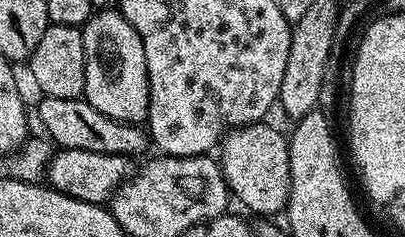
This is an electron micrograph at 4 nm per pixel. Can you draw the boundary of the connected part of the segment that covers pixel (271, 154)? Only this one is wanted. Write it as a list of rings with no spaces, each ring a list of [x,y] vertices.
[[[267,122],[247,124],[244,128],[233,128],[221,141],[221,147],[217,152],[219,169],[227,183],[228,193],[235,196],[251,212],[256,212],[259,218],[275,218],[282,213],[287,206],[287,199],[291,193],[291,179],[289,178],[289,146],[288,137],[283,136],[275,128],[270,128]]]

